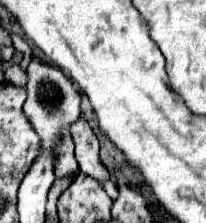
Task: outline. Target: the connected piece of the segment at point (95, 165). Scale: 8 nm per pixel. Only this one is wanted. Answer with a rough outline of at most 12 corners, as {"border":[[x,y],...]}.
{"border":[[84,116],[70,126],[80,170],[98,182],[110,172],[98,138]]}

